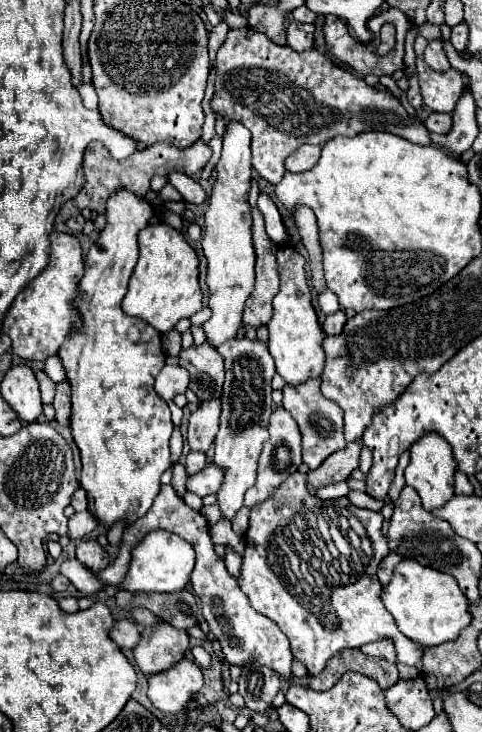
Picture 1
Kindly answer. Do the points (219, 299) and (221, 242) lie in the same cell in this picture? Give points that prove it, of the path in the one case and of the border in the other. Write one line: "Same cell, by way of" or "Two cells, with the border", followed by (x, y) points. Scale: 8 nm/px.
Same cell, by way of (221, 271)

